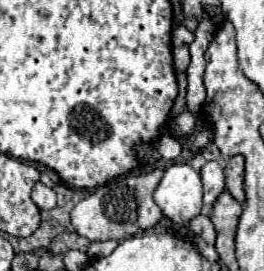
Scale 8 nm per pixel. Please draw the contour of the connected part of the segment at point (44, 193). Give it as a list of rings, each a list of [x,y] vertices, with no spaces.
[[[36,183],[32,189],[32,201],[40,207],[40,209],[54,209],[56,207],[56,193],[54,189],[46,187],[44,183]]]

